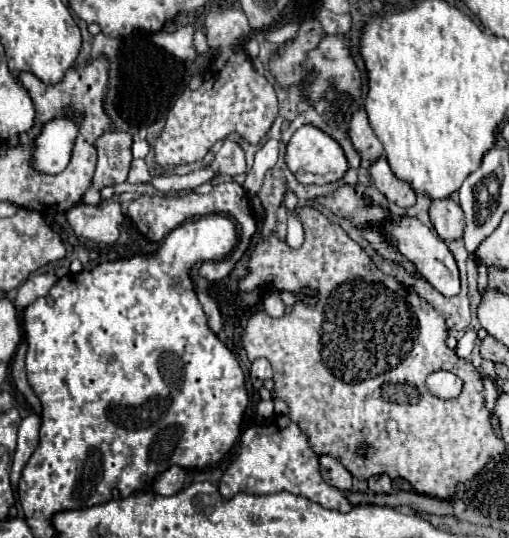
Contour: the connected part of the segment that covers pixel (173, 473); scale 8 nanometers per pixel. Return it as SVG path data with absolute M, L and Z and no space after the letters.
M170 467L168 471L156 475L152 481L152 489L158 495L170 495L178 493L178 489L184 487L184 469L182 467Z

